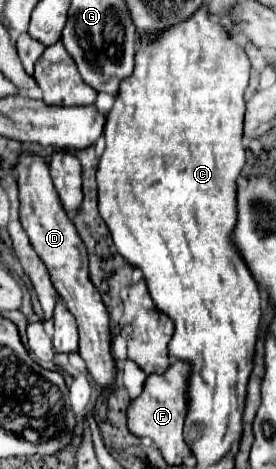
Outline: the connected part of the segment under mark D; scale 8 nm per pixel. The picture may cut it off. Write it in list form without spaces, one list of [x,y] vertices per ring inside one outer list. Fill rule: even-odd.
[[[31,153],[21,155],[19,165],[19,199],[21,199],[21,225],[25,233],[31,239],[33,249],[49,269],[51,281],[59,295],[63,297],[63,303],[71,311],[71,315],[77,319],[79,325],[79,355],[87,365],[89,375],[101,389],[109,389],[115,385],[117,377],[117,365],[111,355],[111,331],[109,331],[109,313],[103,305],[101,295],[93,287],[89,279],[89,259],[85,245],[81,243],[81,237],[77,235],[77,229],[73,227],[73,221],[65,211],[61,209],[61,199],[57,199],[57,191],[53,191],[53,183],[49,179],[49,167],[47,163]]]

